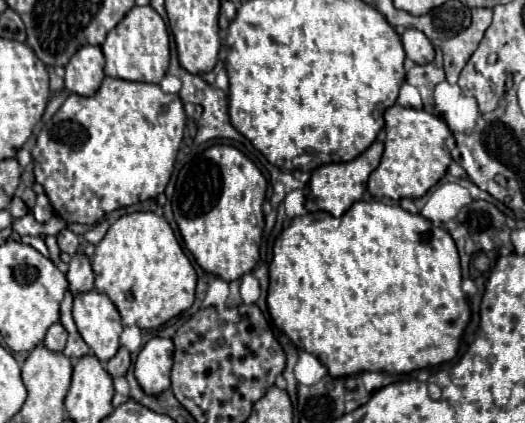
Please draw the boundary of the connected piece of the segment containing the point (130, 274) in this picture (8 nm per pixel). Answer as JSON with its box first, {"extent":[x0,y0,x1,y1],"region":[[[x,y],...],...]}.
{"extent":[91,212,197,328],"region":[[[133,212],[109,226],[105,238],[95,244],[91,256],[95,290],[107,294],[121,314],[123,326],[157,328],[191,308],[197,274],[179,246],[169,222],[153,212]]]}

